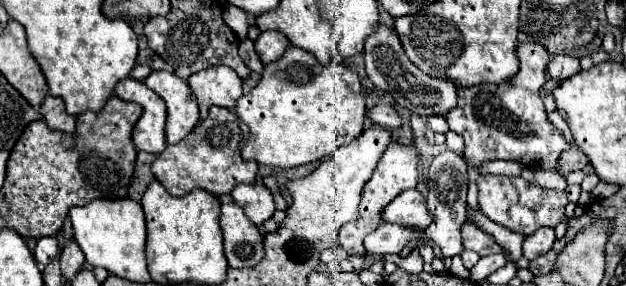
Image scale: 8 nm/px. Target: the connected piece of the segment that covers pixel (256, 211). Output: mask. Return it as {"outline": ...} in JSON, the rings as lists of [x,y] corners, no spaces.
{"outline":[[[236,185],[232,191],[234,203],[242,207],[242,211],[246,211],[246,217],[260,227],[264,221],[268,221],[276,207],[274,207],[274,199],[268,187],[264,185]]]}

